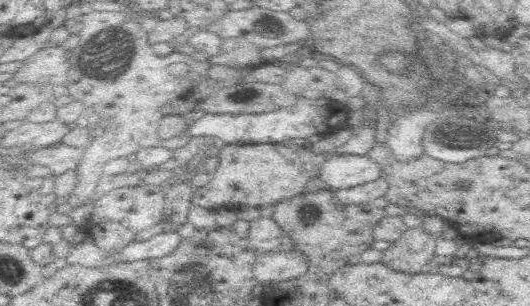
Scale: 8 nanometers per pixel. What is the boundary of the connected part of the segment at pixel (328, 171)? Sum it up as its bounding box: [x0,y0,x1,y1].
[321,155,381,189]

